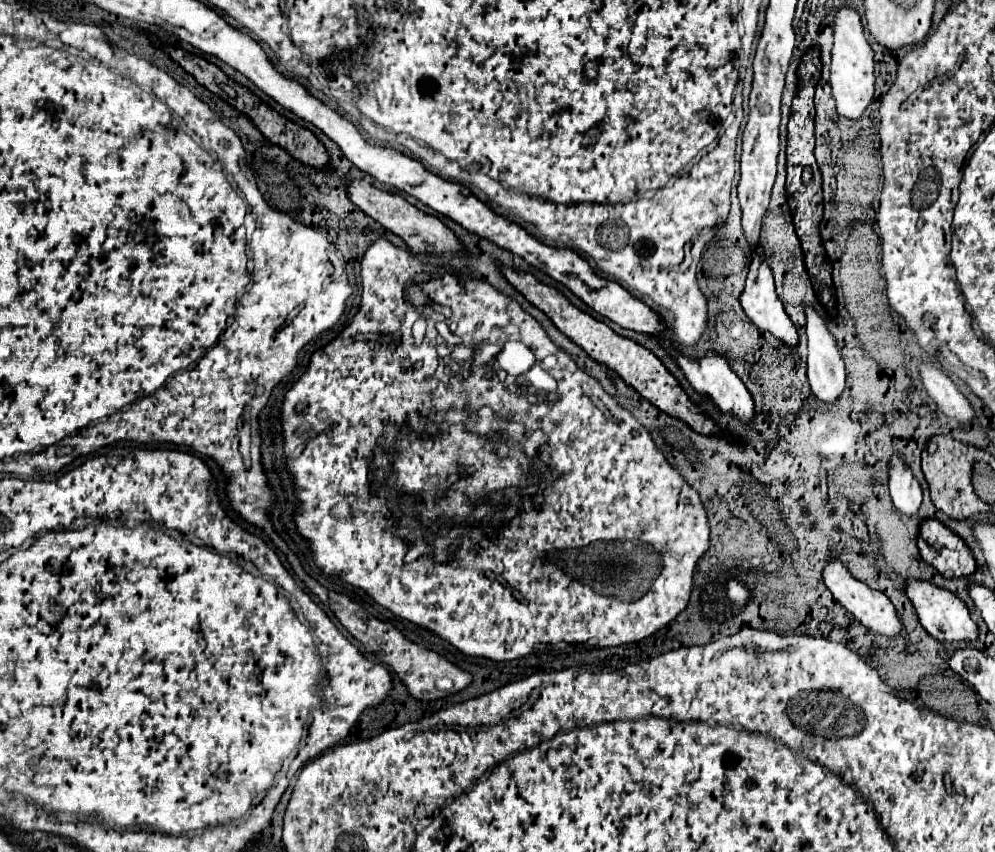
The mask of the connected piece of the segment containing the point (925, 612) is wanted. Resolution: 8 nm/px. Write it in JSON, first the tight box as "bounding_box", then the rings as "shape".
{"bounding_box":[903,578,977,642],"shape":[[[907,578],[903,586],[905,596],[911,600],[921,626],[937,640],[947,640],[947,642],[961,642],[961,640],[977,640],[977,624],[971,620],[971,614],[967,606],[949,590],[939,588],[931,582],[917,580],[917,578]]]}

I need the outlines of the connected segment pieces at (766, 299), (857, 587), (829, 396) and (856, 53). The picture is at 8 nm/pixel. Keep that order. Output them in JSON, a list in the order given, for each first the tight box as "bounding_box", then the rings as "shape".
[{"bounding_box":[739,244,797,346],"shape":[[[761,244],[755,246],[753,250],[753,256],[751,256],[751,266],[749,266],[749,276],[747,276],[747,284],[745,284],[745,290],[741,292],[739,296],[739,302],[745,310],[745,314],[757,324],[757,328],[761,332],[769,332],[773,334],[775,338],[779,338],[781,342],[785,342],[787,346],[797,346],[797,328],[793,326],[793,322],[789,320],[781,300],[777,298],[777,292],[775,292],[775,284],[773,284],[773,274],[771,274],[771,268],[767,264],[767,258],[765,258],[765,252],[761,248]]]},{"bounding_box":[823,558,901,636],"shape":[[[829,558],[827,560],[827,564],[823,568],[823,582],[831,590],[835,600],[843,608],[847,608],[863,626],[867,626],[869,630],[873,630],[877,634],[883,634],[883,636],[899,636],[901,622],[899,622],[899,616],[897,616],[895,606],[891,604],[891,600],[883,592],[873,590],[865,582],[859,582],[857,578],[853,578],[851,572],[841,564],[839,558]]]},{"bounding_box":[805,306,845,402],"shape":[[[805,306],[805,332],[807,332],[807,362],[809,362],[809,384],[813,394],[823,400],[823,402],[835,402],[837,396],[843,392],[845,388],[845,366],[843,366],[843,358],[841,352],[837,348],[837,340],[835,336],[829,332],[825,320],[817,314],[817,310],[813,306]]]},{"bounding_box":[831,4,875,118],"shape":[[[841,4],[833,20],[833,50],[831,50],[831,88],[837,102],[837,112],[845,118],[859,118],[875,94],[873,50],[865,38],[857,8]]]}]

